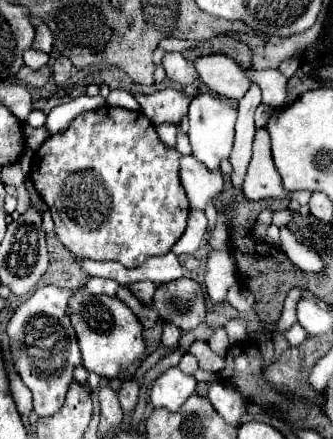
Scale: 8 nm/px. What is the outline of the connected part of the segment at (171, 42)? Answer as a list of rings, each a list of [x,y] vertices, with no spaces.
[[[166,37],[166,39],[158,41],[158,49],[164,49],[164,51],[182,51],[182,49],[188,49],[194,45],[196,45],[196,41],[180,41],[174,37]]]

